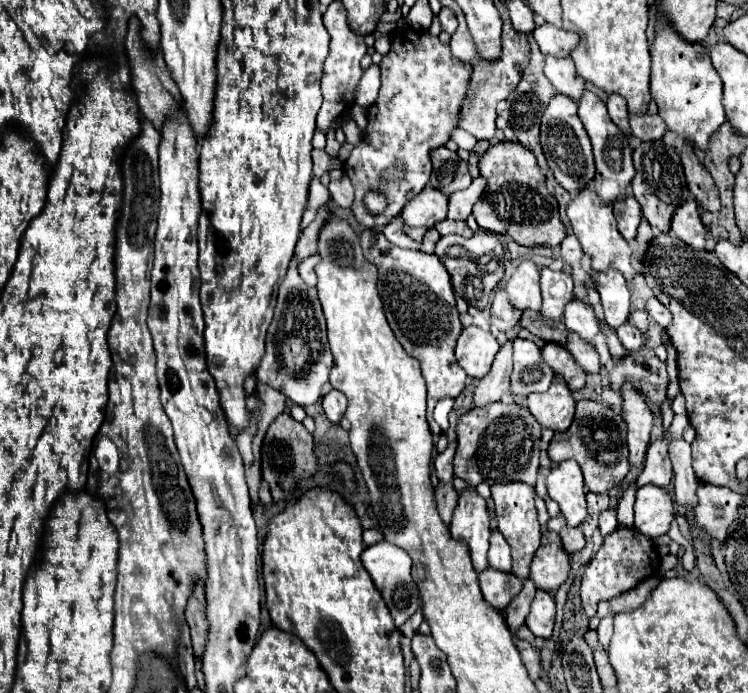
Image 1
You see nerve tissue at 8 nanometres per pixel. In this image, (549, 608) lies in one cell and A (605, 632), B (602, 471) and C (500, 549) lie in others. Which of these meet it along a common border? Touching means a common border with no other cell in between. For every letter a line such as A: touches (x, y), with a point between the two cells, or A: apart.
A: apart
B: apart
C: apart

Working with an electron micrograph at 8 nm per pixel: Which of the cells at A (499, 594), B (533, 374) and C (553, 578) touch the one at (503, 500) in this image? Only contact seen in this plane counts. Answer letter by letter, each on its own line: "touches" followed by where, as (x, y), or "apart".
A: touches (516, 576)
B: apart
C: touches (534, 553)

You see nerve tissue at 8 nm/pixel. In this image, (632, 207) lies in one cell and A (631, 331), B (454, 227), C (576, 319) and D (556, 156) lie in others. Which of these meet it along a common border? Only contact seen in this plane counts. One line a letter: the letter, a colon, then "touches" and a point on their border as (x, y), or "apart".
A: apart
B: apart
C: apart
D: apart

